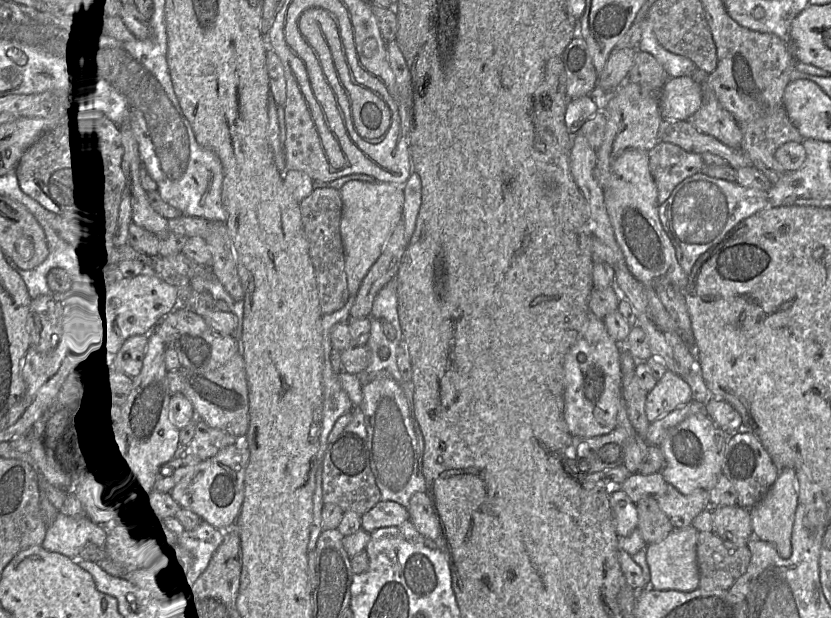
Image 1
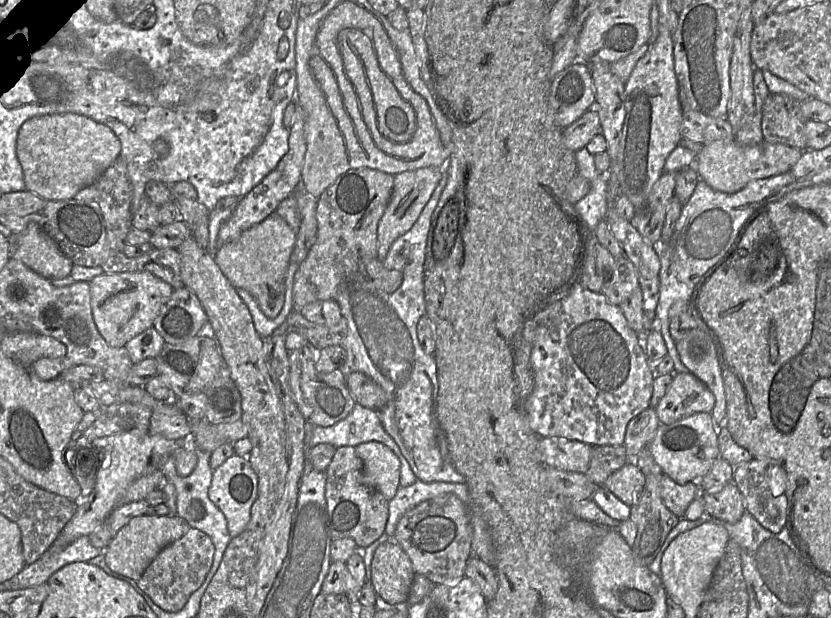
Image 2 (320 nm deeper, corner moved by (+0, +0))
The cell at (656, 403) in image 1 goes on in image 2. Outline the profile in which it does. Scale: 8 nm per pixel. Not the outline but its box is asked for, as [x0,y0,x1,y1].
[655,372,715,424]

